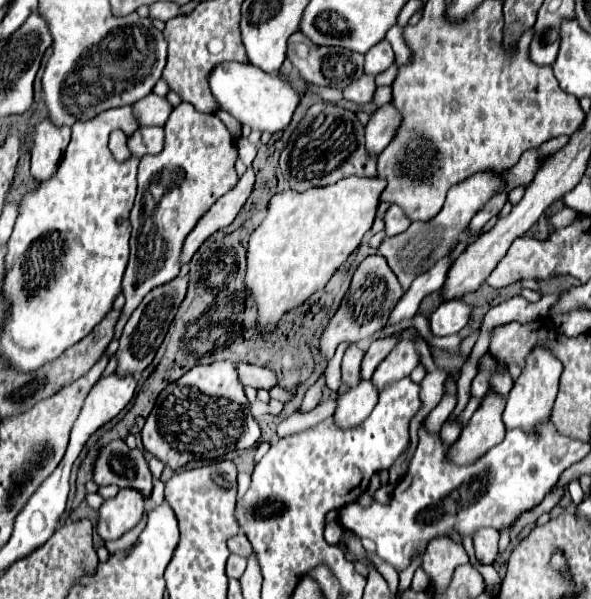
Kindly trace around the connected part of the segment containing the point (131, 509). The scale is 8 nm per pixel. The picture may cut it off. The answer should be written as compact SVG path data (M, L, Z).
M119 489L119 493L99 509L99 535L105 541L115 541L131 531L145 515L145 495L137 489Z

